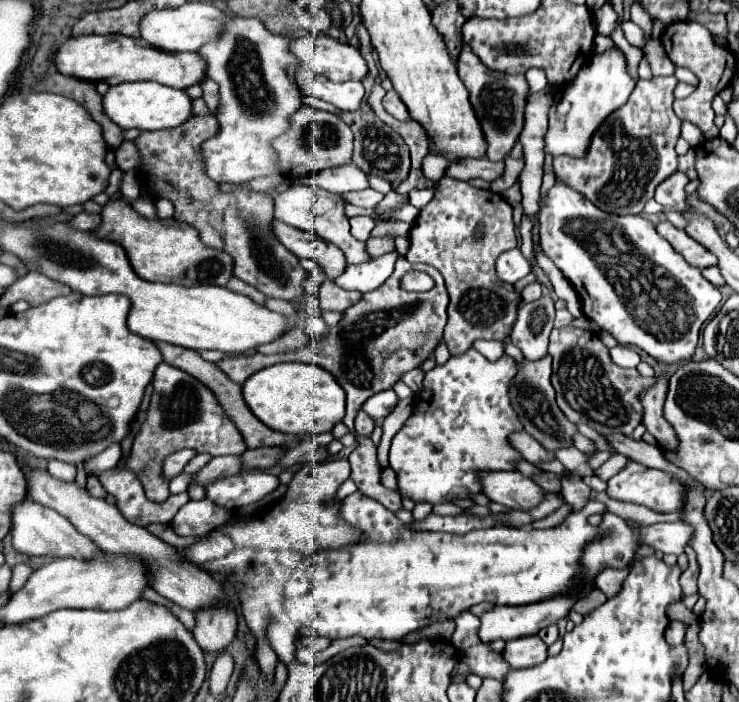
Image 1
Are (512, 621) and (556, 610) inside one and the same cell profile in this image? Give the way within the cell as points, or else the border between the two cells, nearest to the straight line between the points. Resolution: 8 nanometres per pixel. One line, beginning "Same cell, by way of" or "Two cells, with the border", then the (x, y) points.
Same cell, by way of (537, 611)

